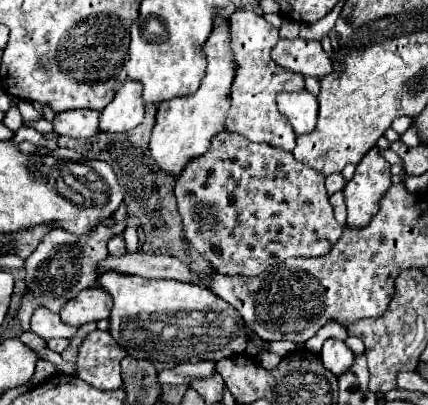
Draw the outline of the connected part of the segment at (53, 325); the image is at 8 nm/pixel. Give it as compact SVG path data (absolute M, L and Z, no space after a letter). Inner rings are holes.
M40 307L32 315L30 331L36 333L38 337L42 337L44 341L48 341L48 339L54 339L54 337L70 339L70 337L74 337L74 333L78 329L72 329L70 325L62 325L62 321L60 321L60 317L56 313L52 313L46 307Z

